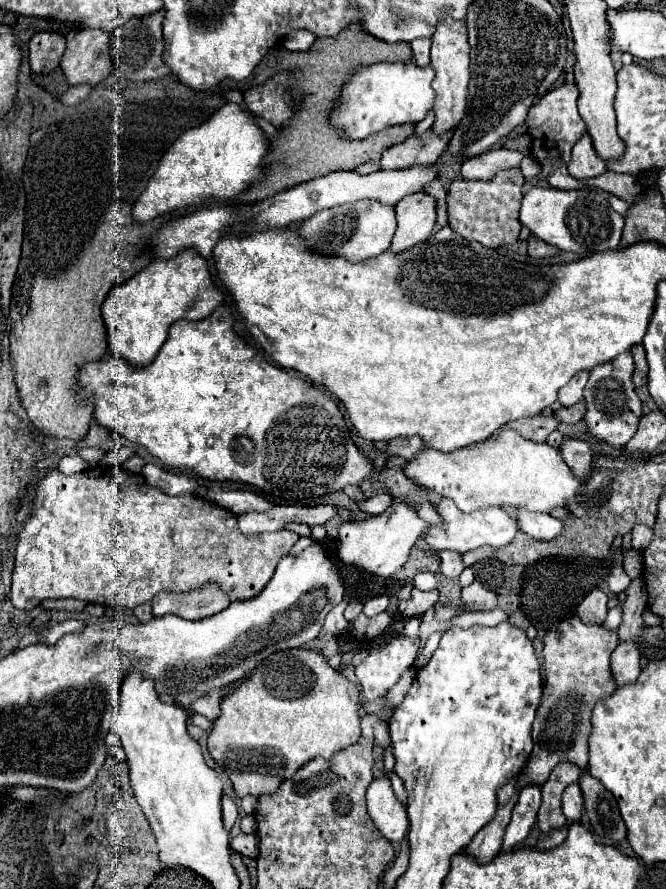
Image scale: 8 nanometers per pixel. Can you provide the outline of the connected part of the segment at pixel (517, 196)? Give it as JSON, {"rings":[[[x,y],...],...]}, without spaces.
{"rings":[[[519,168],[501,170],[491,180],[455,180],[447,190],[447,214],[449,226],[453,232],[463,236],[465,240],[477,240],[483,246],[499,248],[503,244],[513,244],[519,236],[519,220],[517,210],[521,208],[521,188],[523,188],[523,174]]]}

